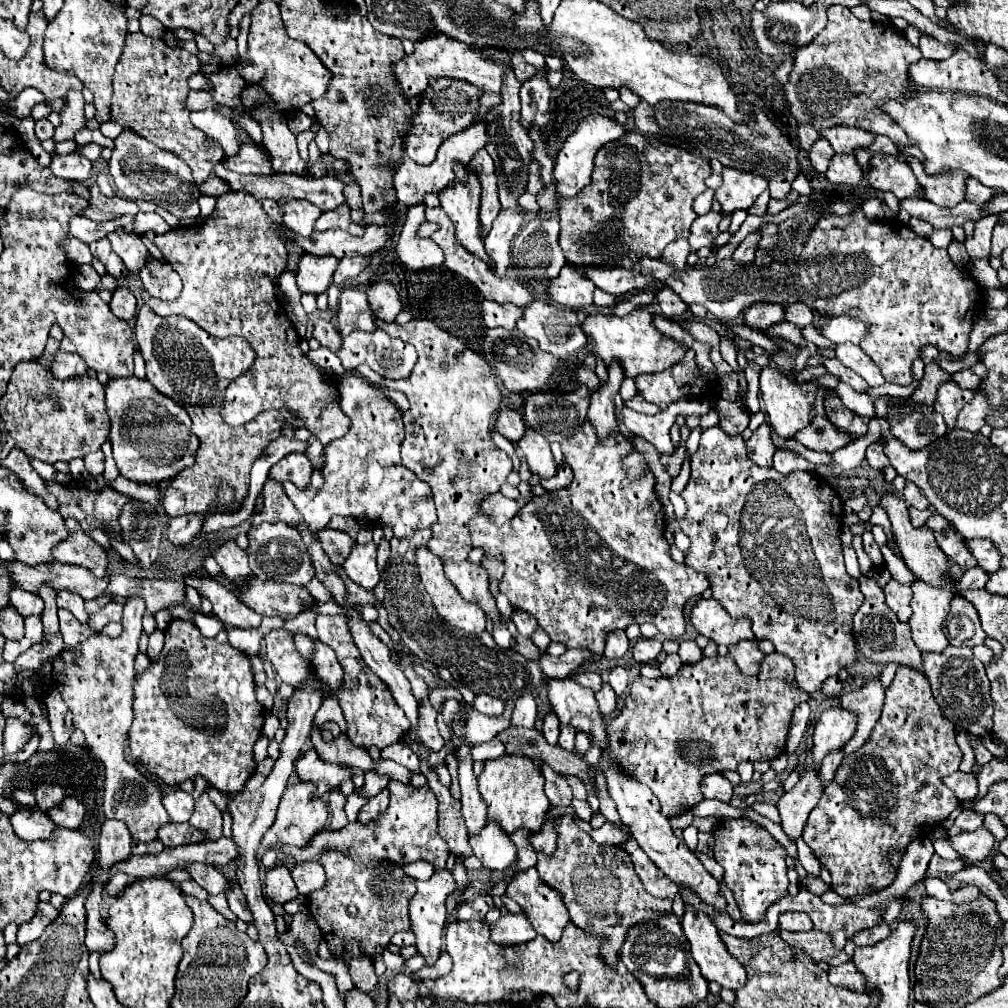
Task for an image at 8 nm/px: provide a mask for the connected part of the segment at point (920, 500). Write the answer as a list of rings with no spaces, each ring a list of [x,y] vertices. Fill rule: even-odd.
[[[907,483],[907,485],[905,485],[903,499],[907,501],[907,505],[911,505],[911,507],[915,507],[915,509],[925,509],[925,507],[929,505],[929,501],[925,501],[925,497],[919,493],[919,489],[917,489],[913,483]]]

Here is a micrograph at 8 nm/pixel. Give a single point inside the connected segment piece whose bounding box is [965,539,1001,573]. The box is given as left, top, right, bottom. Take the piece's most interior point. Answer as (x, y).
(985, 553)

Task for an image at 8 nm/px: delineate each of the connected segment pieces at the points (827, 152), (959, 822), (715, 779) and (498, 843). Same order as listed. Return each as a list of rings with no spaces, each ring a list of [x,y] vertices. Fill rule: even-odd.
[[[817,139],[809,151],[809,159],[811,159],[811,165],[819,171],[819,173],[825,173],[827,165],[829,165],[829,159],[835,155],[833,147],[829,145],[829,141],[825,139]]]
[[[961,811],[961,815],[955,819],[955,825],[961,827],[963,831],[975,831],[983,825],[983,815],[975,811]]]
[[[721,773],[703,777],[701,791],[703,791],[705,799],[719,799],[719,801],[725,801],[725,803],[729,803],[729,799],[733,797],[733,785]]]
[[[487,821],[477,835],[469,835],[469,845],[485,869],[505,869],[517,857],[517,849],[509,835],[501,833],[491,821]]]

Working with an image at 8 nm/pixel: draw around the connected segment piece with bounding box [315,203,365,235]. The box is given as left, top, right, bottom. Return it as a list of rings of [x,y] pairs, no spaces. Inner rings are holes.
[[[339,205],[337,209],[331,209],[331,211],[325,211],[317,223],[315,223],[315,229],[317,231],[325,231],[325,229],[341,229],[341,231],[347,231],[351,235],[361,235],[365,229],[357,223],[353,223],[351,219],[351,209],[349,205]]]

